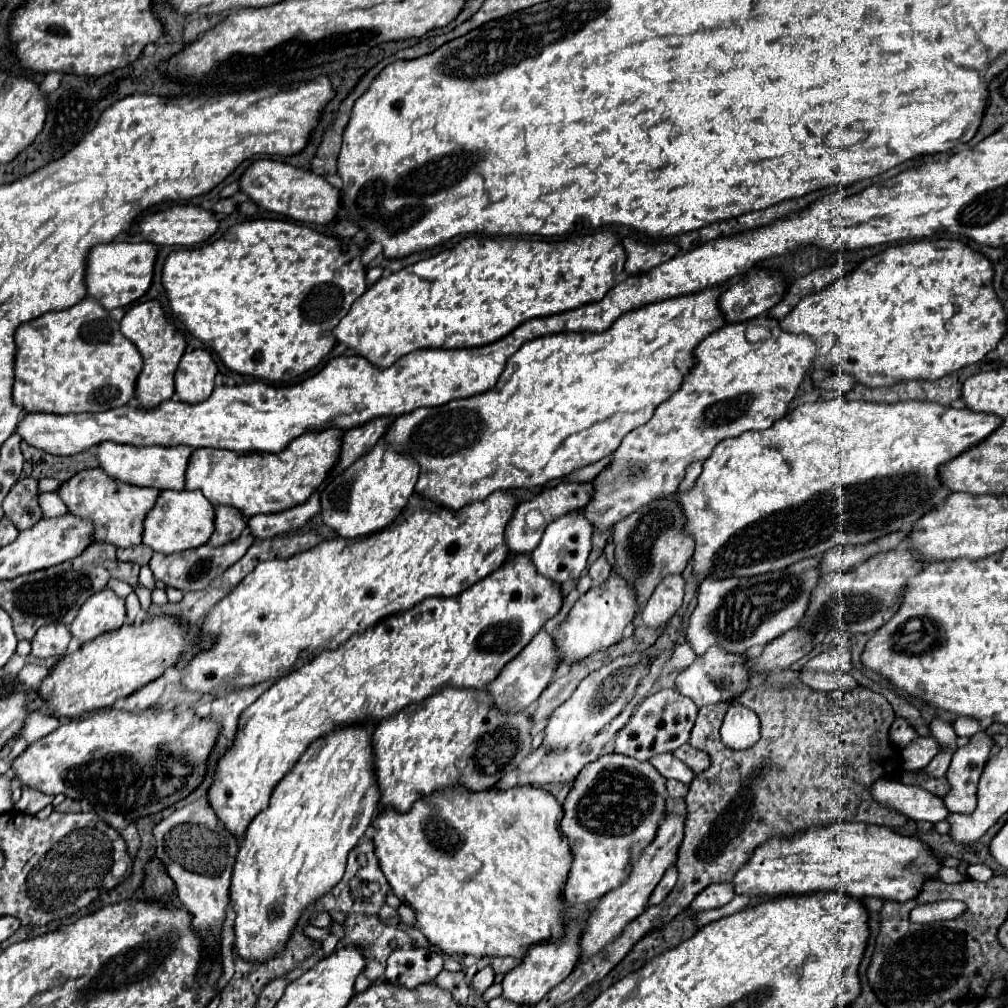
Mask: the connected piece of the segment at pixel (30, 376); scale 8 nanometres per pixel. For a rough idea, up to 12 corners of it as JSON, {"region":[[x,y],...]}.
{"region":[[94,299],[16,329],[26,413],[134,399],[142,357]]}

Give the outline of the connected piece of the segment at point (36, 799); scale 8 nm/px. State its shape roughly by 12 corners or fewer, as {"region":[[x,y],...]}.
{"region":[[22,787],[18,811],[36,815],[52,803],[52,795]]}

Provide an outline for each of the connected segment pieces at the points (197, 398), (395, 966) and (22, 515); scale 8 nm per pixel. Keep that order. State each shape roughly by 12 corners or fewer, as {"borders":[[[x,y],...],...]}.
{"borders":[[[206,349],[184,353],[176,393],[200,403],[214,389],[218,367]],[[396,949],[386,981],[418,987],[434,983],[442,955],[430,949]],[[20,479],[4,499],[4,517],[24,531],[42,519],[38,481]]]}

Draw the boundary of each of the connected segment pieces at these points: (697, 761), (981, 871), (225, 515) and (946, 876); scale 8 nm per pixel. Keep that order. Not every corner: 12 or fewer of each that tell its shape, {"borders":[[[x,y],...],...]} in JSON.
{"borders":[[[690,743],[674,751],[696,775],[708,769],[708,753]],[[984,865],[968,867],[970,879],[990,879],[992,869]],[[216,509],[214,547],[238,539],[246,529],[236,509]],[[940,865],[936,877],[944,883],[966,881],[954,867]]]}

